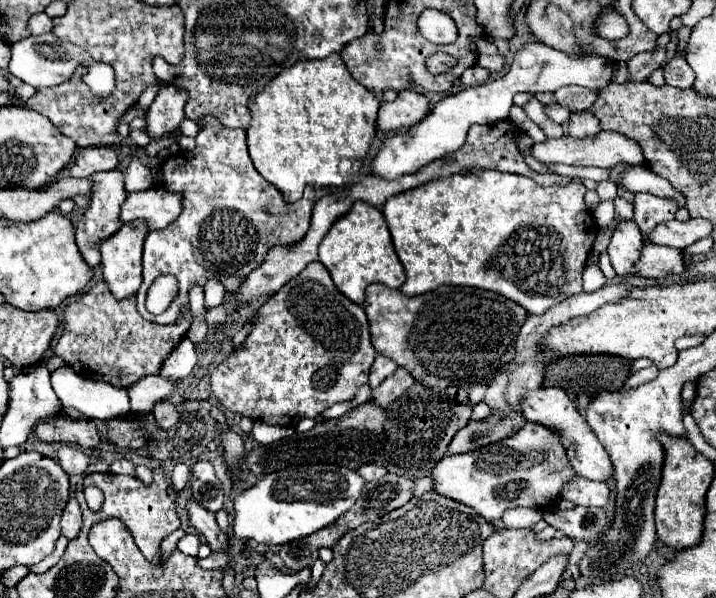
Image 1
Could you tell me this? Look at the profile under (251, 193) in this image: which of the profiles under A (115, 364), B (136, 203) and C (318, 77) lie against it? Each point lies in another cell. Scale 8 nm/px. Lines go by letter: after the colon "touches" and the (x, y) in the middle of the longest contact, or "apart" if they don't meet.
A: touches (154, 321)
B: touches (181, 210)
C: touches (267, 180)

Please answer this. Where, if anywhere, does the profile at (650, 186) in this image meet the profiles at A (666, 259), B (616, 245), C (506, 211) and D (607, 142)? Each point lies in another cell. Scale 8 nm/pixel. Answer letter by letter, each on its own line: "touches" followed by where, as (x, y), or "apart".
A: apart
B: apart
C: apart
D: touches (637, 164)

